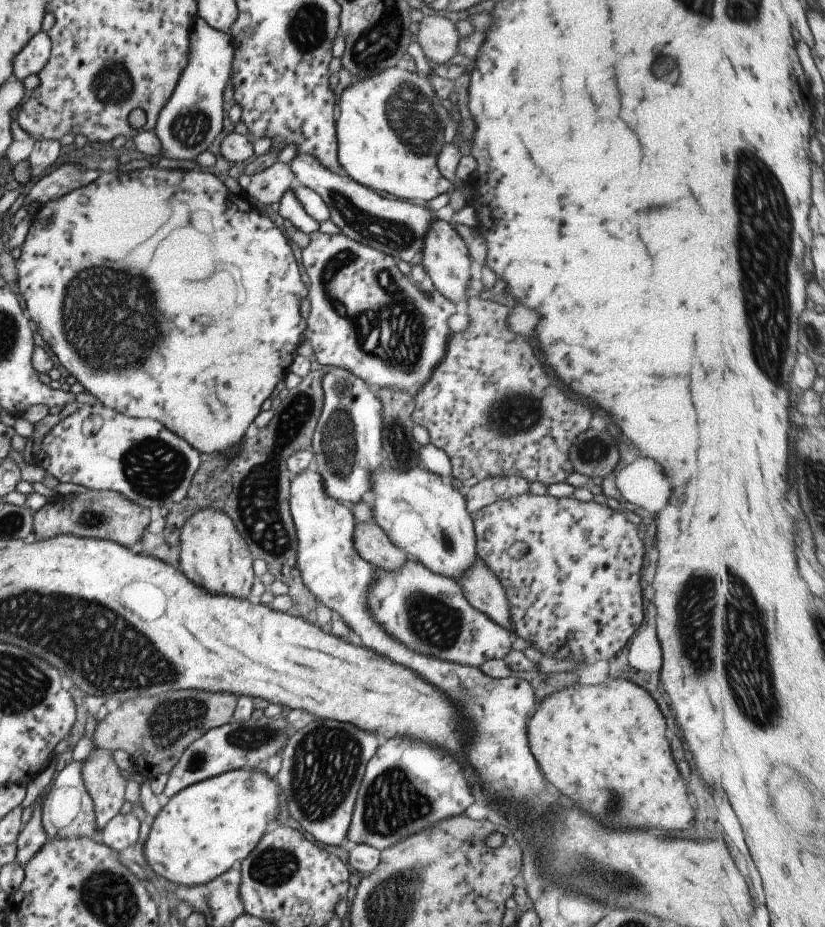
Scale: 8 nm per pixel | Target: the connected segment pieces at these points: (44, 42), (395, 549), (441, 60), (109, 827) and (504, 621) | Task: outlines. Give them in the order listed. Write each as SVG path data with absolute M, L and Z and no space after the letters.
M40 32L36 38L32 38L32 42L28 42L28 46L24 46L14 56L14 64L12 64L13 76L23 81L24 78L40 72L48 58L50 58L51 46L52 42L44 32Z
M374 521L355 523L354 548L368 564L388 572L394 572L406 564L410 556L399 546L394 546L378 524Z
M440 14L424 15L418 22L416 41L427 59L438 64L448 64L458 54L458 40L461 35L455 22Z
M137 810L118 813L102 829L101 842L116 852L136 844L140 834L140 815Z
M478 558L476 564L466 570L464 578L459 581L459 585L464 592L464 598L468 599L476 610L486 614L506 628L511 634L512 631L512 608L508 604L508 598L504 594L504 586L500 584L498 577Z

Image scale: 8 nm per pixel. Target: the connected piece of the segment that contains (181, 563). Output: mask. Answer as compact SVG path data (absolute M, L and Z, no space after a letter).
M200 508L192 514L180 530L179 560L177 566L188 580L204 588L208 594L224 594L250 599L252 586L258 579L254 576L254 558L234 522L226 512L218 508Z

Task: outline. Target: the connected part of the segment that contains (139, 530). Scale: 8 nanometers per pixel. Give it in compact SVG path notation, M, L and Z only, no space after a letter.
M89 490L84 493L59 495L33 512L32 532L36 541L49 539L58 535L76 535L80 538L106 539L122 546L133 546L148 528L155 512L144 508L116 491Z

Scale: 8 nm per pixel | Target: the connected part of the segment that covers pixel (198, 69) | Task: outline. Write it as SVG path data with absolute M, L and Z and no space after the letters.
M200 16L194 22L188 36L190 38L188 64L172 96L161 108L153 129L162 144L161 157L193 161L208 150L216 140L216 136L222 132L224 111L228 108L224 101L224 88L228 84L234 58L234 45L228 33L212 28Z

